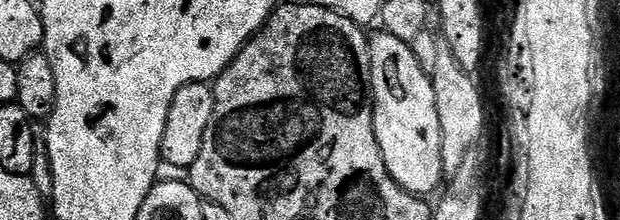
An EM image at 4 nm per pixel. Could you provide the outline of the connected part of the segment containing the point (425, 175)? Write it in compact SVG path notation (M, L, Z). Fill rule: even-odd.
M377 31L369 37L369 79L373 99L373 126L387 171L408 193L429 195L447 173L441 150L439 107L435 107L433 78L413 54L412 44Z

